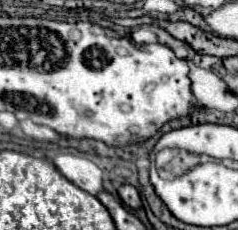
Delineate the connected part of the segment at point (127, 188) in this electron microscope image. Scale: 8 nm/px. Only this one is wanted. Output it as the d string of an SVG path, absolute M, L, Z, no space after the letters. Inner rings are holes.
M121 185L121 187L117 189L117 193L119 193L121 201L123 201L127 207L131 207L131 209L141 207L141 197L139 197L139 191L137 191L133 185Z

